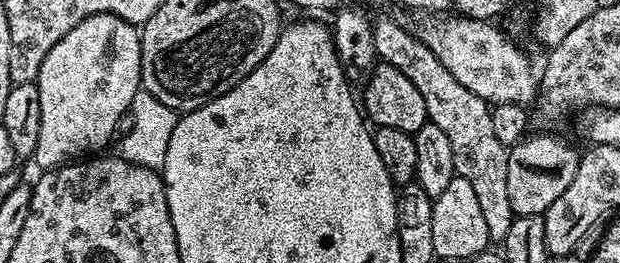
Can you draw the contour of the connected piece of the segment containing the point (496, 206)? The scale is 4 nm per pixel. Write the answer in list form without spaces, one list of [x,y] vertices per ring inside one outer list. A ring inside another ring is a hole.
[[[394,20],[373,21],[374,51],[377,59],[384,64],[396,66],[420,90],[424,98],[424,106],[429,123],[440,126],[444,134],[448,134],[448,143],[452,145],[452,162],[457,176],[464,178],[472,186],[476,198],[480,202],[480,211],[484,213],[484,223],[488,225],[491,241],[501,242],[508,238],[508,230],[512,226],[515,215],[512,202],[508,202],[508,149],[496,138],[492,126],[491,105],[481,100],[472,90],[460,86],[448,70],[444,70],[444,62],[414,37],[413,31]]]

